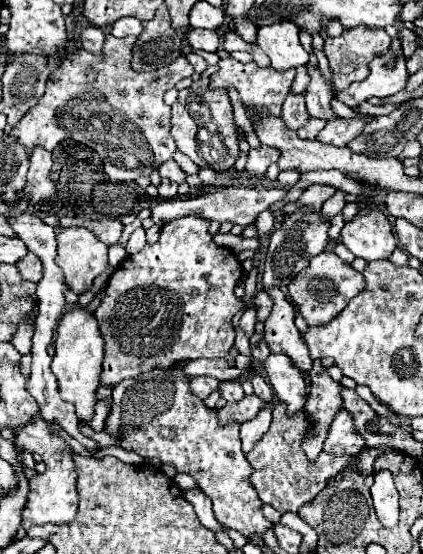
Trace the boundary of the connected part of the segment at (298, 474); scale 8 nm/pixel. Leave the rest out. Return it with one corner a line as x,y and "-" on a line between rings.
278,403
272,411
270,429
254,445
254,449
246,453
246,459
254,469
250,475
252,487
256,489
262,503
272,505
280,513
288,513
288,511
296,513
306,501
312,501
322,489
326,489
328,481
334,479
338,473
342,473
348,465
356,469
360,475
374,475
374,461
388,451
396,451
388,447
374,447
374,449
364,449
360,455
344,455
344,457
332,453
320,453
320,459
308,461
300,445
308,437
310,429
312,425
304,411
294,413
294,417
290,417
286,415
286,405

